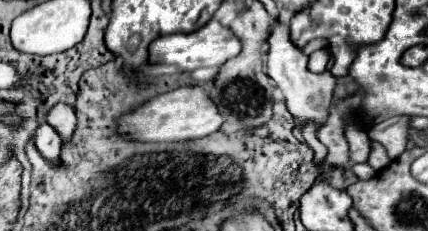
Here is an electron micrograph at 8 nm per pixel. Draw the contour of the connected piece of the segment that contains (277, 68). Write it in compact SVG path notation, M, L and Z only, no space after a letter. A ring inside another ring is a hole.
M278 21L272 27L268 43L270 43L270 49L268 49L268 59L266 59L266 73L282 89L282 93L286 97L288 111L294 115L294 119L296 119L300 129L306 123L310 123L310 121L316 123L316 127L320 129L328 121L328 113L330 113L330 105L332 105L332 95L334 95L338 79L330 71L326 71L324 75L314 75L314 73L308 71L306 55L302 53L302 49L294 47L294 43L290 41L288 25Z

